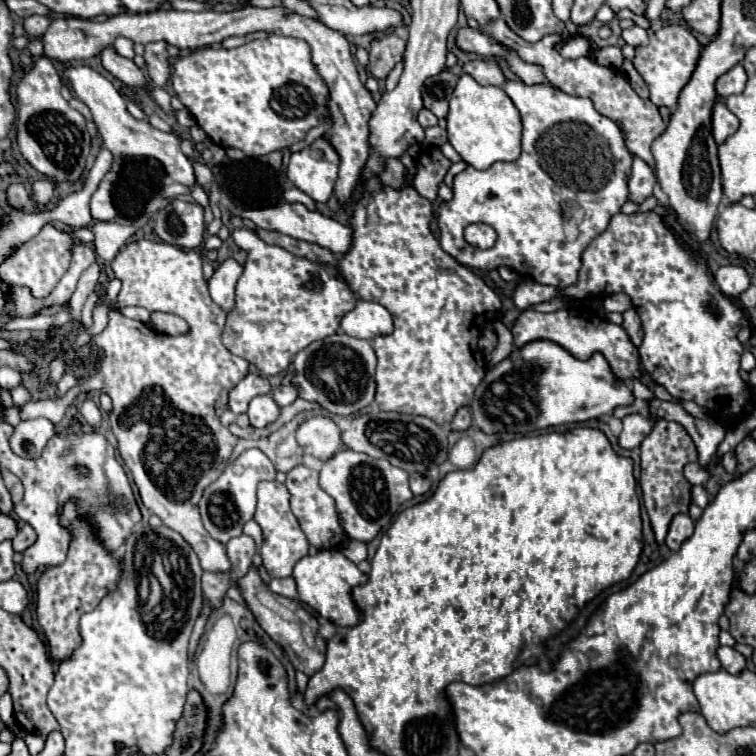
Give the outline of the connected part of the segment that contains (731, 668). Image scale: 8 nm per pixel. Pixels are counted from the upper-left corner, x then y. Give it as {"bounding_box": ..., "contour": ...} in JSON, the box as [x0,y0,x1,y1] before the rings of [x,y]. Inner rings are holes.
{"bounding_box":[718,646,746,674],"contour":[[[718,646],[718,660],[722,668],[728,670],[730,674],[738,674],[740,670],[746,668],[746,658],[730,646]]]}

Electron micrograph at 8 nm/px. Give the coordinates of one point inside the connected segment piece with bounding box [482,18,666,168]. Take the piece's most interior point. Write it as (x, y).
(640, 122)

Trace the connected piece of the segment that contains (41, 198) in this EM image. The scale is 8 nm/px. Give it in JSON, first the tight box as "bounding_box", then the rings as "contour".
{"bounding_box":[32,178,56,206],"contour":[[[42,178],[42,180],[34,182],[32,198],[38,202],[38,206],[46,206],[50,202],[54,186],[56,186],[56,180],[52,180],[52,178]]]}

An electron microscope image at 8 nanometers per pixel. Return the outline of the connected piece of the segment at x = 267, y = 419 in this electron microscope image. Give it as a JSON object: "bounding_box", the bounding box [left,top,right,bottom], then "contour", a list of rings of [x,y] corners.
{"bounding_box":[248,394,280,428],"contour":[[[270,394],[264,396],[256,396],[250,406],[248,406],[248,416],[250,416],[250,424],[254,428],[264,428],[266,424],[274,422],[280,414],[280,408],[276,406],[276,402],[272,400]]]}

